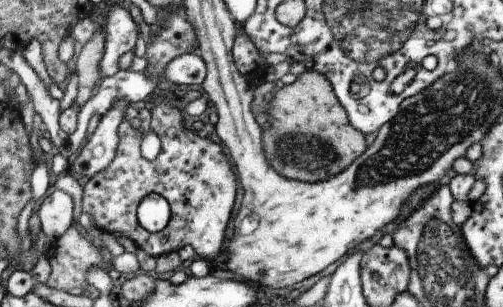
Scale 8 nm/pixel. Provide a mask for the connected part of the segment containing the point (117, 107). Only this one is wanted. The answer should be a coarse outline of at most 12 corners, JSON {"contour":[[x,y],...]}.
{"contour":[[117,100],[69,166],[91,179],[111,165],[127,100]]}

